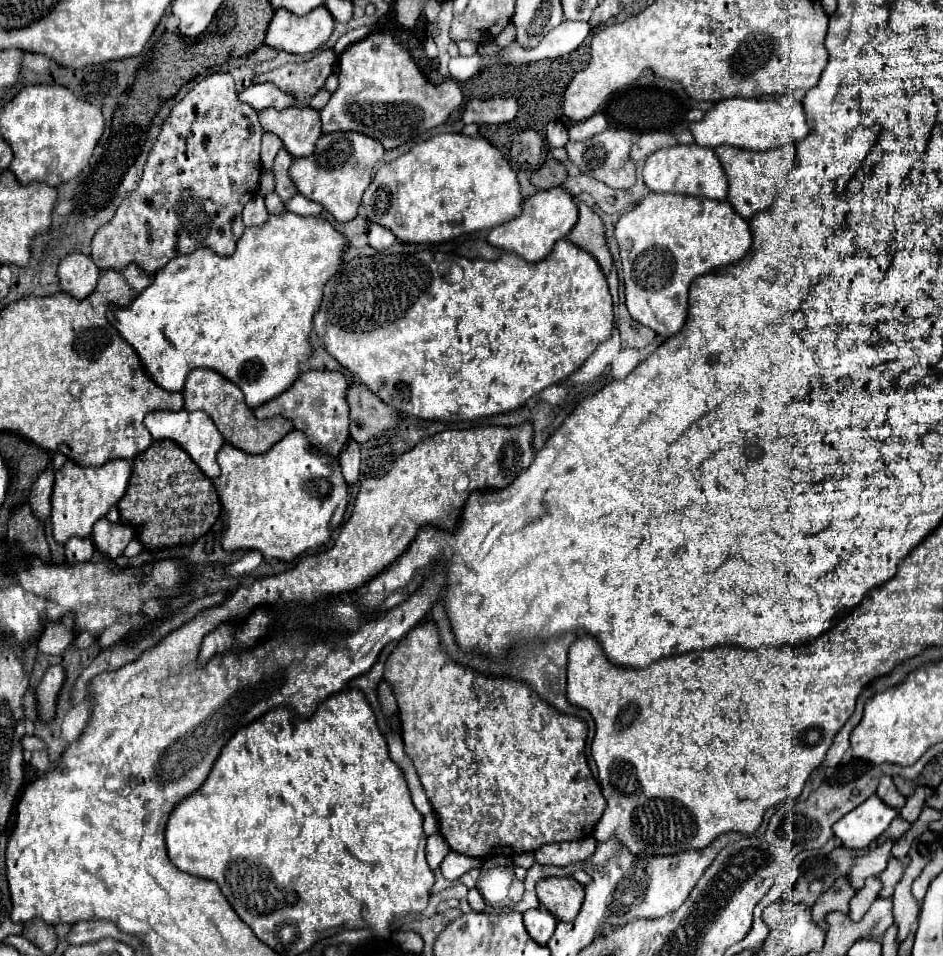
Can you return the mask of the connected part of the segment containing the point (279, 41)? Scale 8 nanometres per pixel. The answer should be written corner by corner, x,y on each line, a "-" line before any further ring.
325,6
315,8
305,16
293,16
281,8
269,24
265,44
291,54
309,54
327,42
333,24
335,20

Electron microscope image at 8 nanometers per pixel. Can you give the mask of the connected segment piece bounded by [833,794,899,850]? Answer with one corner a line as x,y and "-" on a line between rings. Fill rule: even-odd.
873,794
837,820
833,824
833,832
843,846
861,850
867,848
879,834
883,834
897,814
899,812
895,808
889,808
883,800
879,800
877,794

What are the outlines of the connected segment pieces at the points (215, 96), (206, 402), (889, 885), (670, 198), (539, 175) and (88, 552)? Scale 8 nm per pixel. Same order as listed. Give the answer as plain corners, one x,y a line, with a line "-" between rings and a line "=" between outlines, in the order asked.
229,72
209,74
193,86
163,122
137,190
129,192
115,216
95,232
93,262
101,270
119,270
135,262
145,272
157,272
169,260
199,248
211,248
219,256
233,254
245,230
241,210
259,188
261,162
265,170
271,170
273,158
283,146
273,132
265,132
261,144
261,134
257,112
237,100
=
197,368
187,376
185,382
185,408
187,412
195,412
195,410
203,410
207,416
211,416
211,420
215,422
215,426
219,428
219,432
223,434
225,442
233,444
239,450
245,450
249,454
263,454
267,452
275,442
279,442
285,434
289,434
293,430
293,422
281,416
275,418
267,418
267,420
259,420
253,416
253,410
245,404
245,396
243,392
225,376
221,376
215,370
209,368
=
891,858
891,860
889,860
885,872
879,876
879,880
881,880
881,884
883,884
883,888
881,888
881,892
879,892
879,898
889,898
889,896
893,894
893,888
895,888
895,884
901,880
903,870
905,870
905,868
903,868
903,862
901,862
901,860
897,860
897,858
=
655,192
619,218
615,238
621,250
627,310
665,340
673,338
685,324
687,290
693,278
739,262
751,246
747,220
727,202
=
547,158
545,164
531,176
531,182
539,188
539,190
549,190
553,186
563,186
563,182
567,180
567,170
561,162
=
85,536
85,538
71,538
65,544
65,560
67,562
89,562
95,554
95,546
93,546
93,538

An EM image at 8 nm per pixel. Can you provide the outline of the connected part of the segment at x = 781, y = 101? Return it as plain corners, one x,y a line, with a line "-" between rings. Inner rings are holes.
791,96
771,98
729,98
717,102
701,122
691,124
691,132
699,146
717,148
721,144
737,146
745,150
771,150
789,142
799,142
807,136
809,128
801,102

